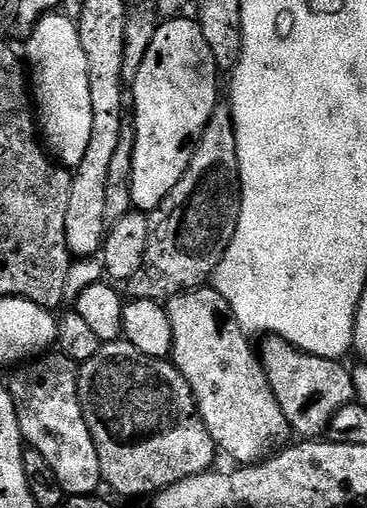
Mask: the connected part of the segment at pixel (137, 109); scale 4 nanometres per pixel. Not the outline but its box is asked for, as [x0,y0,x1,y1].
[131,17,219,213]

